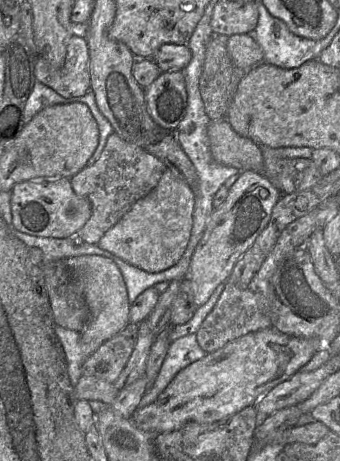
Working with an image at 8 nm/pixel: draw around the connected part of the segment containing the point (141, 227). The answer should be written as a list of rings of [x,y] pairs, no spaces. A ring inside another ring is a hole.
[[[166,170],[156,187],[139,199],[121,220],[103,235],[98,246],[146,272],[158,273],[167,270],[178,263],[187,248],[193,226],[194,205],[195,196],[190,186]]]

